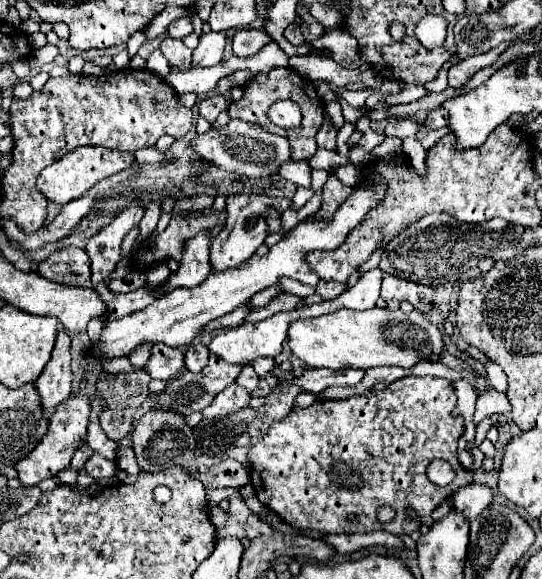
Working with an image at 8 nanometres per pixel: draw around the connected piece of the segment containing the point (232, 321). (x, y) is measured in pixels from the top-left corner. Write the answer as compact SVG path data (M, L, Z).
M240 306L240 308L236 308L234 312L230 312L230 314L218 318L218 320L210 322L210 324L204 328L204 332L206 332L206 330L218 330L220 326L222 326L222 328L226 328L226 326L228 326L228 328L236 328L238 324L242 324L242 320L246 318L248 312L250 312L248 306Z

